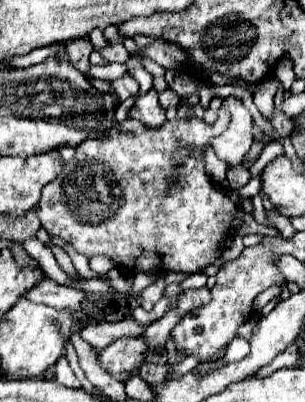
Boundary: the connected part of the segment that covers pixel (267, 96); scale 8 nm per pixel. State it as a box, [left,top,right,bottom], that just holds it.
[226,76,280,122]

